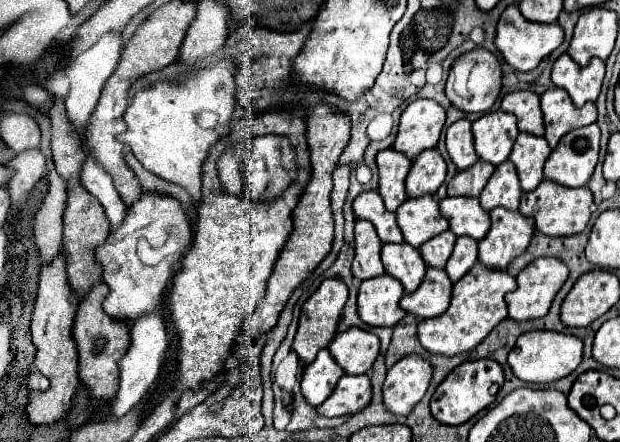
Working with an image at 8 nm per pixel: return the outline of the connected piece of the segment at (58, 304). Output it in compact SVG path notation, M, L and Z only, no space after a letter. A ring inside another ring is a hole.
M60 251L60 255L52 259L52 263L46 263L40 269L40 285L38 285L38 295L36 295L34 313L32 313L32 341L38 349L36 359L34 359L34 369L38 369L50 379L48 391L30 393L30 403L26 411L28 411L30 423L34 425L56 423L72 407L72 395L80 381L78 379L78 353L76 353L74 339L72 339L72 323L74 323L78 303L80 303L80 297L72 291L68 283L66 255L64 251Z

